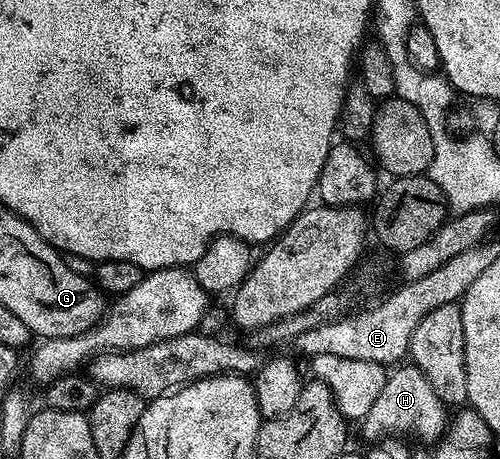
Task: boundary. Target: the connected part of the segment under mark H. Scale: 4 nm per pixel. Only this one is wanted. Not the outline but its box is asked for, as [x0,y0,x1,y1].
[361,362,449,442]

